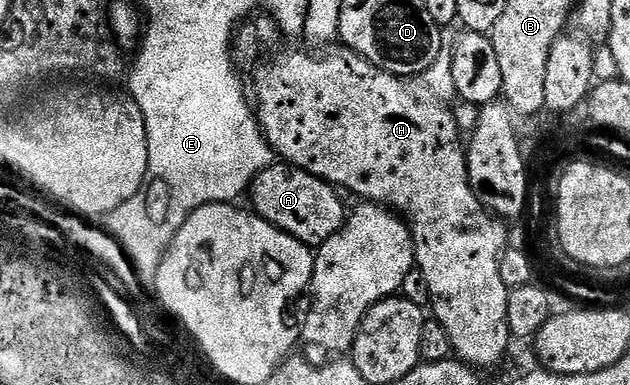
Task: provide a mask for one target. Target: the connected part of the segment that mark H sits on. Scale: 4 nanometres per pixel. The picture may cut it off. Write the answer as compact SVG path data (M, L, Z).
M270 16L249 17L234 34L232 61L250 87L250 98L254 103L256 120L260 123L260 130L264 133L264 139L272 146L273 155L279 156L289 166L297 166L314 176L318 176L322 181L330 183L331 186L337 187L341 191L349 190L350 193L357 194L360 200L364 202L374 202L399 212L404 221L407 222L408 229L412 232L412 245L416 247L415 265L422 272L422 276L426 276L426 281L430 284L431 313L433 310L436 313L433 314L435 321L440 322L442 328L446 328L446 336L450 336L453 355L459 358L461 362L467 362L469 366L477 368L498 365L508 350L508 342L510 343L508 321L506 320L509 290L506 288L506 284L502 284L502 272L500 271L500 255L504 253L510 239L508 239L508 230L504 227L507 225L485 210L468 182L468 160L465 147L462 145L462 138L460 142L460 130L456 127L455 116L448 111L447 105L435 100L423 102L422 99L415 98L404 87L407 85L395 74L388 74L384 70L379 70L374 64L366 61L362 55L355 54L352 50L328 48L325 49L328 50L325 54L307 54L306 51L295 50L294 47L287 46L287 44L292 45L286 41L286 36Z

